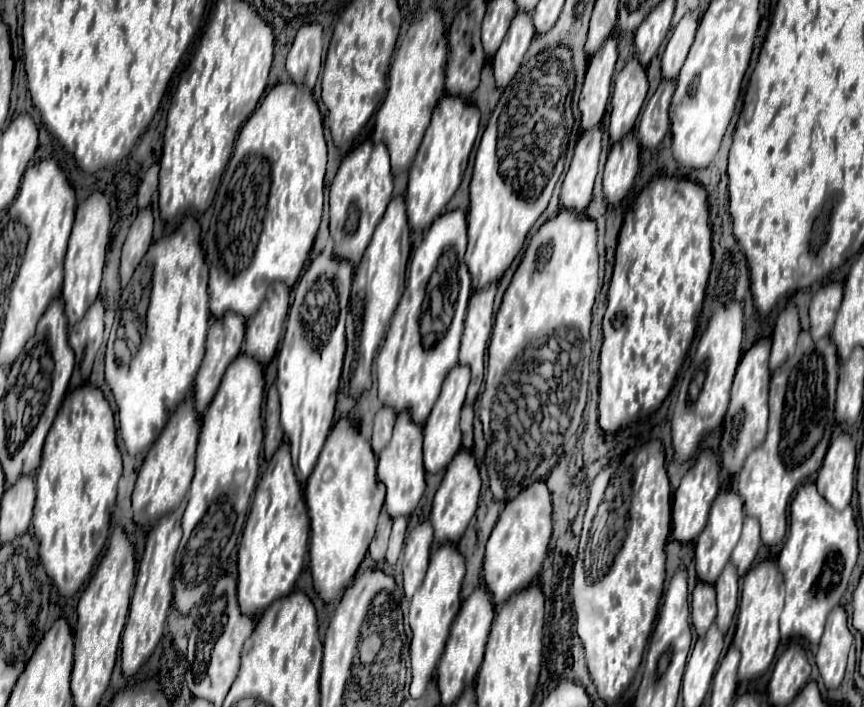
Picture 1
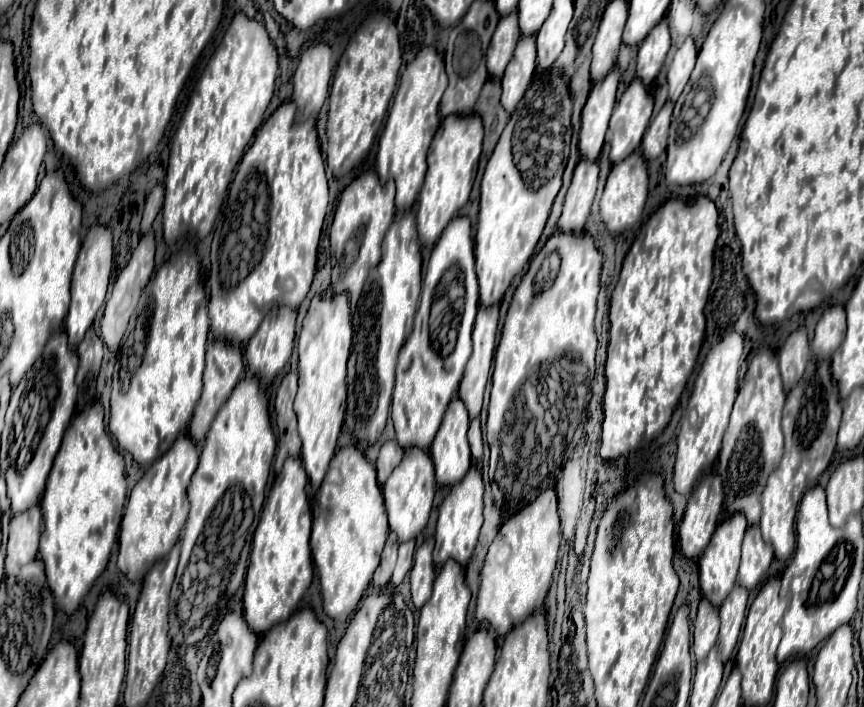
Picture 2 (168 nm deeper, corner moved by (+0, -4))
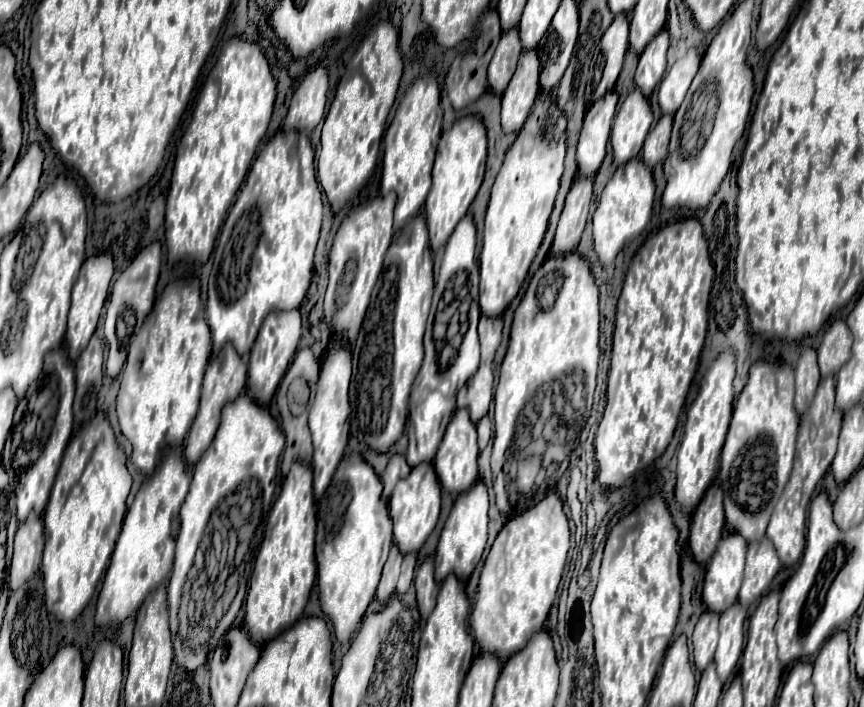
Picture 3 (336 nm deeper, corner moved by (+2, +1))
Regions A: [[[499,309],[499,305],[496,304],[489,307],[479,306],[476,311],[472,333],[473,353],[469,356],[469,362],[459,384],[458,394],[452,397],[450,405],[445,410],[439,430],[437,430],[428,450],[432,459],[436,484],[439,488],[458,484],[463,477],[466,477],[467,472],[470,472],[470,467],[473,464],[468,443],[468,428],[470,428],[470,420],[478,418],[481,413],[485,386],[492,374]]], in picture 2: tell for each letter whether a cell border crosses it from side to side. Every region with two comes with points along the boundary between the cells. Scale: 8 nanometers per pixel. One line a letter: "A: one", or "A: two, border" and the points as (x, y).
A: two, border (456, 395), (466, 407), (470, 419)

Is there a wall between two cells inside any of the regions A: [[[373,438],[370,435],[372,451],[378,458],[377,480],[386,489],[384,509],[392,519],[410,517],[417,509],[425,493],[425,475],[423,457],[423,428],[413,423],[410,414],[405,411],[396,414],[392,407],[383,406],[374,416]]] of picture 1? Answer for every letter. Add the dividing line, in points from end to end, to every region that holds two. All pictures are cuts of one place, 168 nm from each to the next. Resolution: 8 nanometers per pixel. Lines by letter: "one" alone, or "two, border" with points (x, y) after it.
A: two, border (397, 414), (391, 437), (377, 457)

